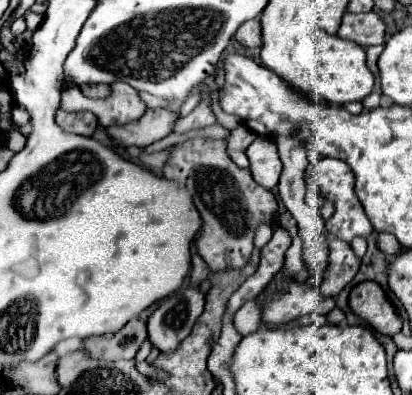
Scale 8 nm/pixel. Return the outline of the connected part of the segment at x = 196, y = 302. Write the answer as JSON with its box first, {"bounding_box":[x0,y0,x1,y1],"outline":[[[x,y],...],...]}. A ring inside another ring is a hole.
{"bounding_box":[148,288,204,354],"outline":[[[186,288],[182,294],[168,296],[148,318],[148,338],[154,348],[158,348],[160,354],[174,352],[192,332],[202,310],[204,294],[200,290]]]}

